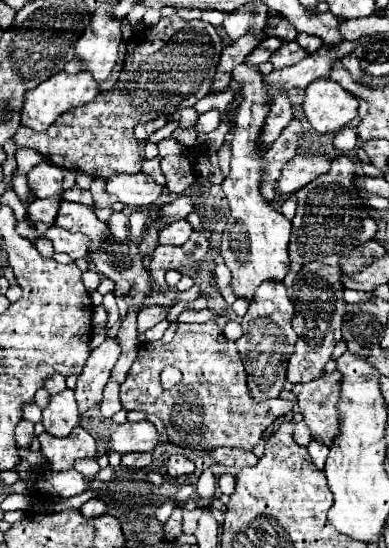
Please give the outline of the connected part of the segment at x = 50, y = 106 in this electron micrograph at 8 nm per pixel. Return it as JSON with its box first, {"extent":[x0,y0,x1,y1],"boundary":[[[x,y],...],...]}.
{"extent":[22,73,100,131],"boundary":[[[56,73],[54,77],[50,77],[48,81],[40,83],[34,91],[28,93],[26,103],[24,103],[24,113],[22,113],[22,125],[30,127],[34,131],[44,131],[48,129],[62,113],[80,107],[88,101],[92,101],[96,95],[100,93],[98,83],[94,81],[94,77],[90,73],[76,73],[76,75],[68,75],[68,73]]]}

